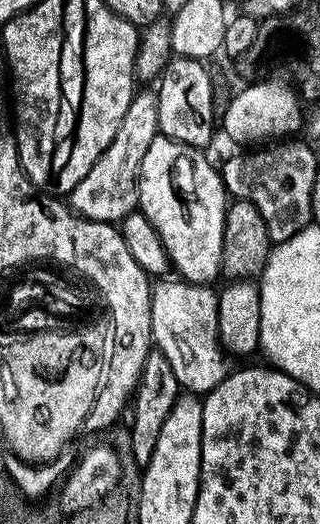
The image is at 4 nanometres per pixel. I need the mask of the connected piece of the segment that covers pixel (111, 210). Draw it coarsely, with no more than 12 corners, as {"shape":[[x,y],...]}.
{"shape":[[136,92],[113,143],[73,187],[91,221],[139,204],[139,168],[160,136],[157,96]]}

